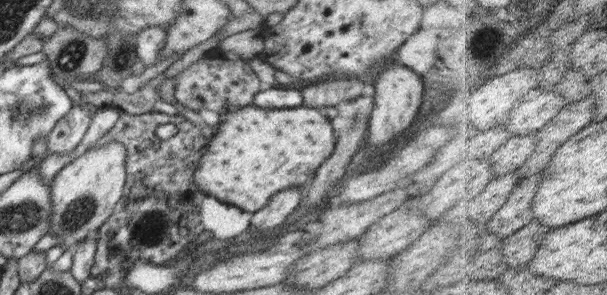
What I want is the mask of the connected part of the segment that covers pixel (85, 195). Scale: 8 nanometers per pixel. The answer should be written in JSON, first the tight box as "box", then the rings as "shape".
{"box":[48,137,126,249],"shape":[[[111,137],[95,148],[88,149],[83,155],[76,158],[74,162],[63,167],[51,182],[51,227],[48,233],[58,235],[59,243],[66,249],[75,249],[88,236],[95,234],[111,216],[114,207],[121,199],[124,184],[126,184],[126,146],[113,140]]]}

